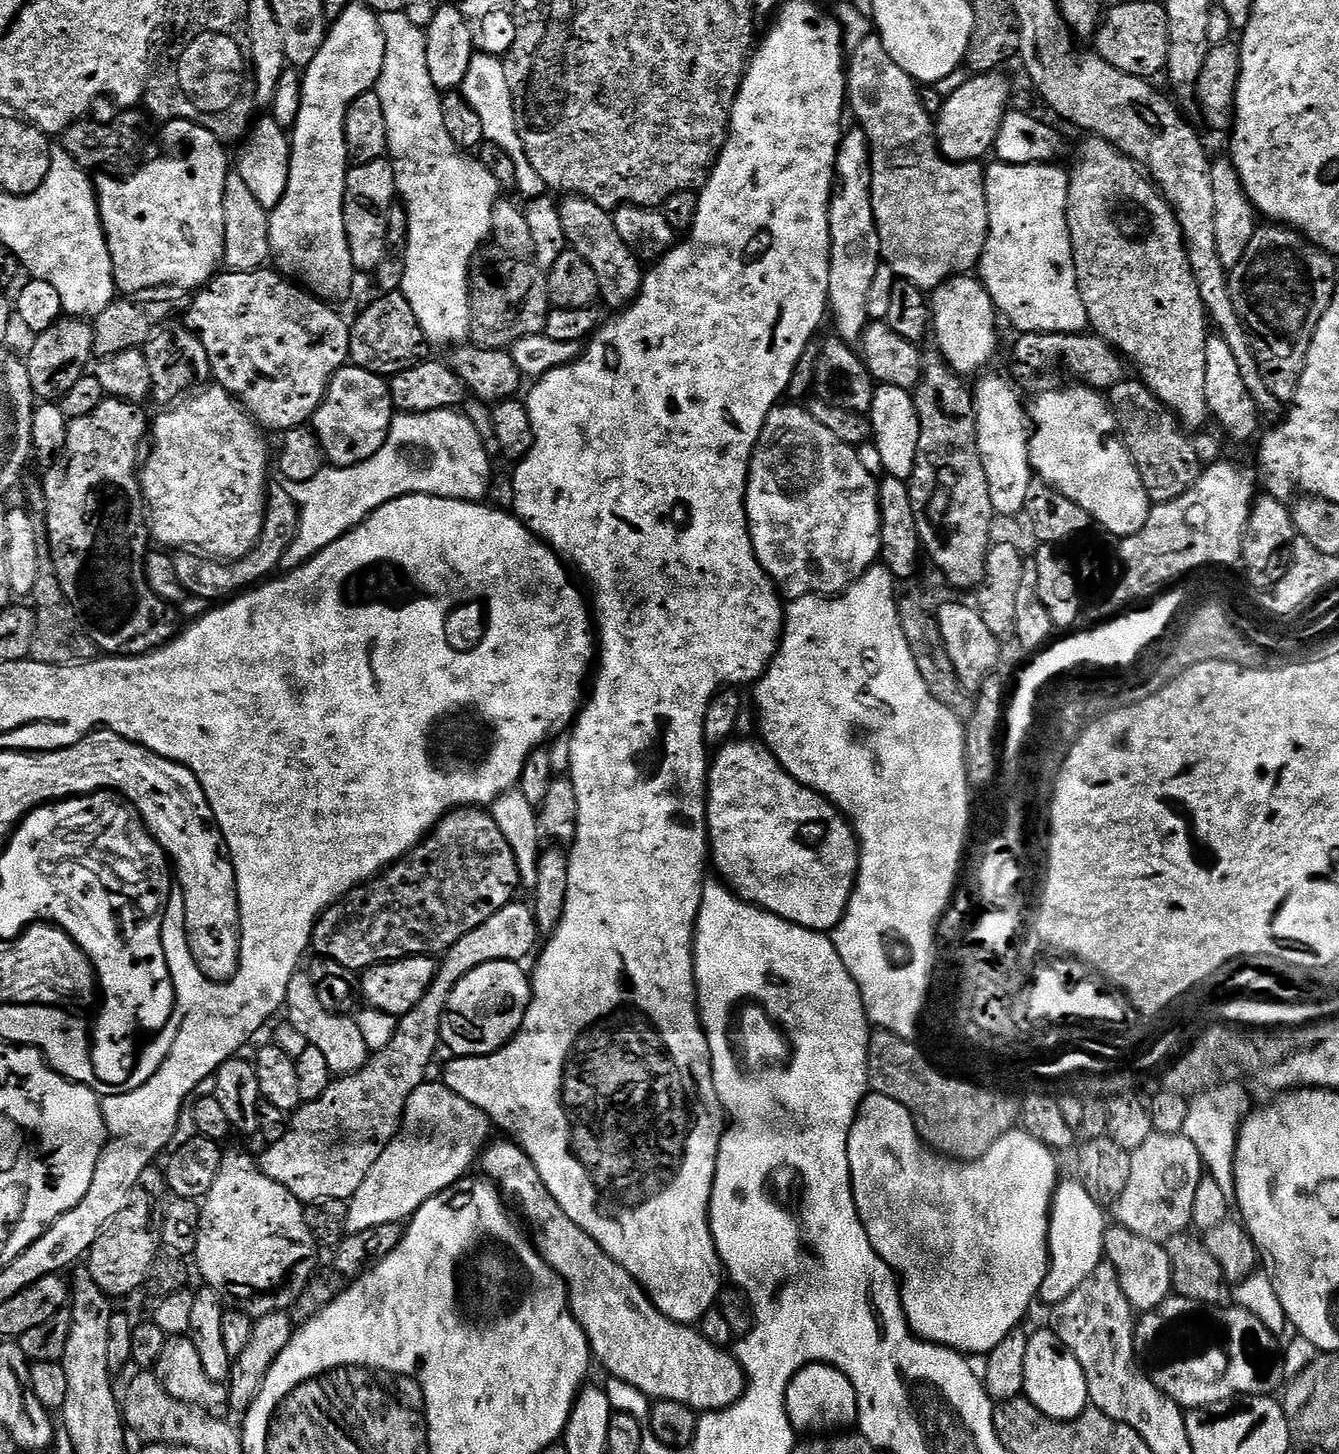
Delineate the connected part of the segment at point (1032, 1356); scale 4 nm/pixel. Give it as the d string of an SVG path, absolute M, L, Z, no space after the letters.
M1051 1330L1032 1332L1028 1337L1025 1356L1025 1384L1023 1395L1042 1414L1055 1420L1076 1420L1089 1407L1086 1374L1078 1366L1078 1358Z

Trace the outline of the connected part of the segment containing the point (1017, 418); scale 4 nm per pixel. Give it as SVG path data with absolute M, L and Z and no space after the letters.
M990 374L973 385L979 457L982 458L990 489L990 502L997 515L1014 516L1024 512L1027 491L1034 482L1029 458L1031 419L1015 388L1004 378Z

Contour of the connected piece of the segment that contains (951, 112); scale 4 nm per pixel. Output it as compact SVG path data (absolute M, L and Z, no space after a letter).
M1000 74L973 75L965 84L958 86L954 94L946 97L939 115L935 117L936 143L940 145L940 152L947 160L956 164L971 164L983 161L983 156L993 151L996 136L1004 121L1004 113L1009 111L1008 80Z

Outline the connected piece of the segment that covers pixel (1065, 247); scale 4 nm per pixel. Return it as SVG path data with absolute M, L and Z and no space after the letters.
M992 162L984 168L984 185L986 186L986 202L988 203L988 237L984 253L978 265L978 279L989 292L993 306L1001 317L1004 316L1017 329L1017 333L1026 332L1075 332L1083 333L1088 328L1088 315L1086 306L1082 306L1082 294L1078 294L1078 278L1074 266L1074 254L1070 242L1070 226L1068 225L1068 177L1067 171L1056 168L1055 163L1050 164L1001 164Z

